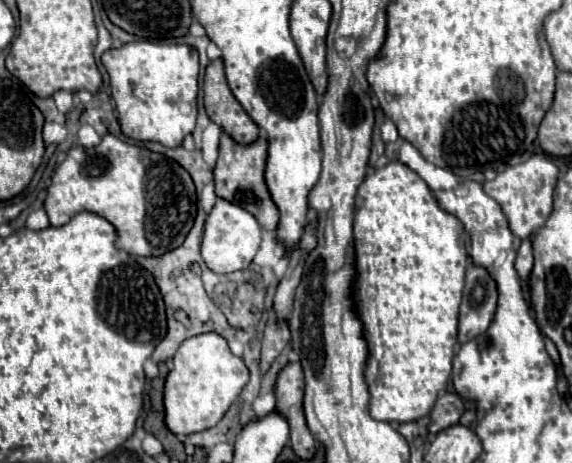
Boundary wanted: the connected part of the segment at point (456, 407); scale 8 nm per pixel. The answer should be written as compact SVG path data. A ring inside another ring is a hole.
M443 393L437 401L435 401L435 407L429 415L429 435L435 435L451 425L455 425L459 421L463 413L463 399L459 395L447 395Z

